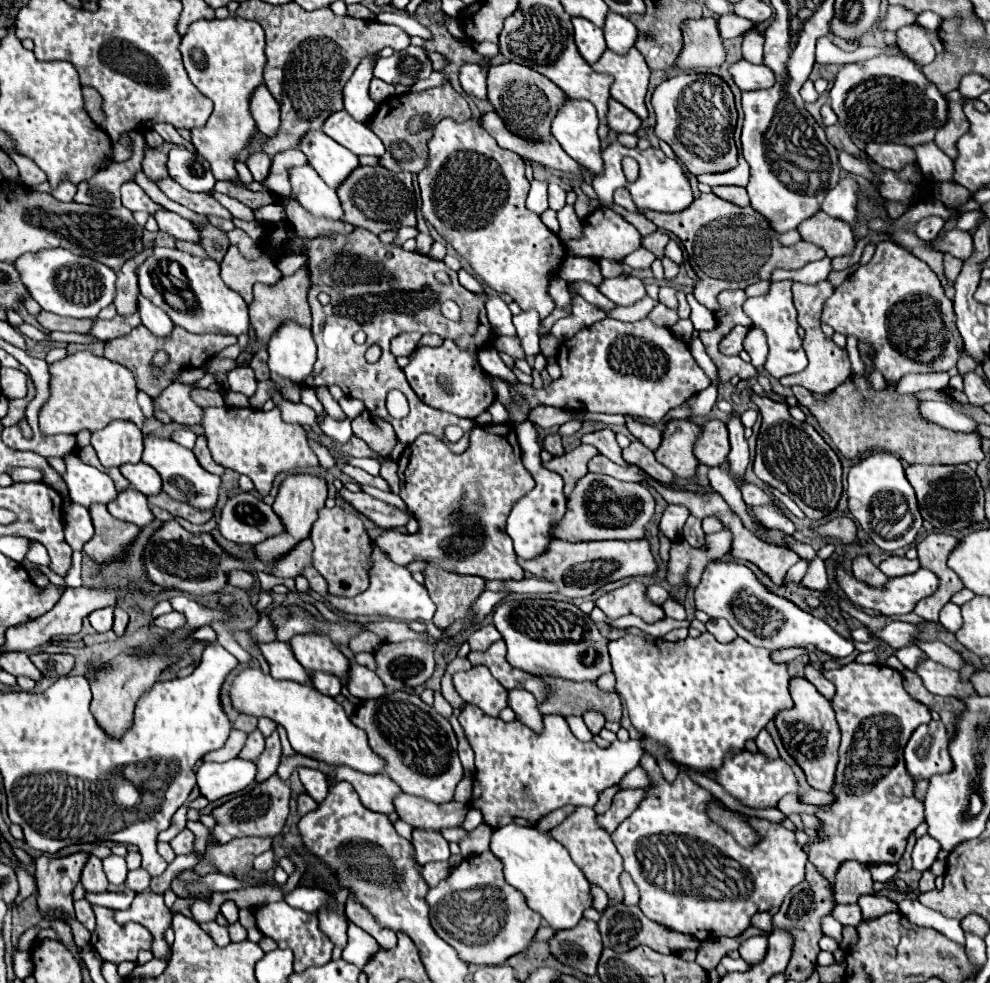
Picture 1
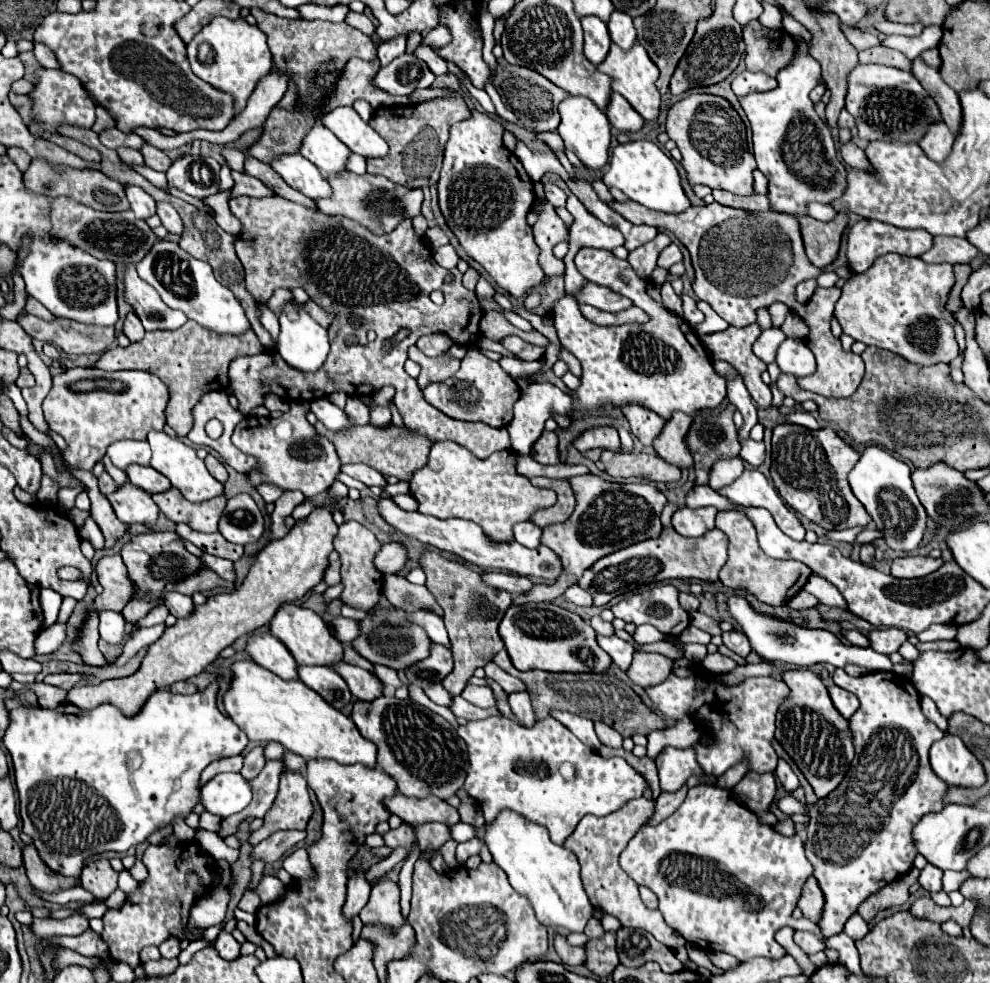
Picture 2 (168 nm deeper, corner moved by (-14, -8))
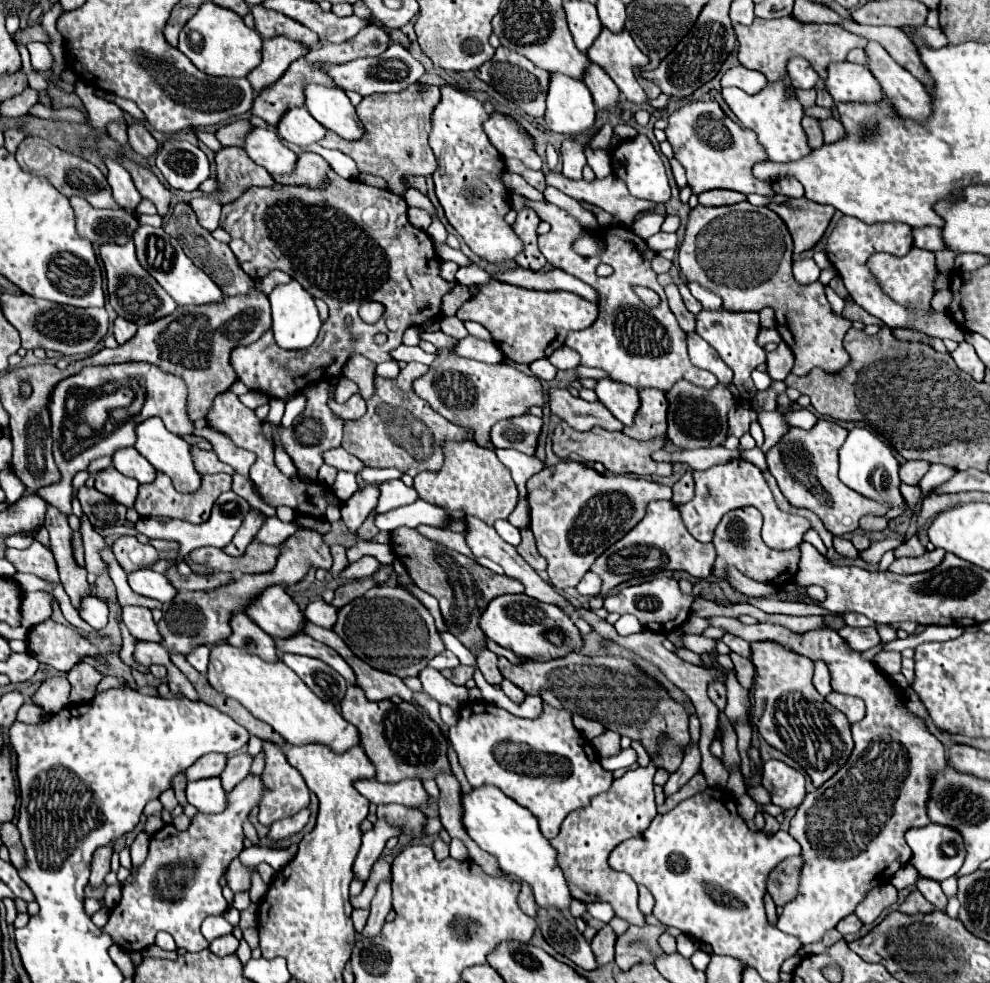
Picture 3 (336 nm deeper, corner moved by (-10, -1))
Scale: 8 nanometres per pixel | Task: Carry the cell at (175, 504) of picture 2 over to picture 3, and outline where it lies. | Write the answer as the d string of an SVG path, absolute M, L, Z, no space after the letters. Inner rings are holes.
M156 473L156 479L152 483L140 485L134 509L140 517L168 517L168 519L182 519L188 523L202 523L202 521L208 521L210 509L218 499L218 495L224 491L230 491L230 487L232 487L232 477L226 473L204 475L204 485L200 485L200 489L196 489L194 493L184 495L174 489L170 477L166 477L164 473Z

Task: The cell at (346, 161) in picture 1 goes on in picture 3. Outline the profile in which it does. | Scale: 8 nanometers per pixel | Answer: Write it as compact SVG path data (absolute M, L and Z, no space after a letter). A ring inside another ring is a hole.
M306 107L288 109L278 121L276 129L280 139L294 145L312 145L326 135L326 129L308 113Z

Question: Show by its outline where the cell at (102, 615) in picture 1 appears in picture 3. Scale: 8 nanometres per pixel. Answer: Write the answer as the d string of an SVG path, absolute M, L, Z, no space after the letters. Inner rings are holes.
M94 595L82 597L80 607L78 607L78 613L96 631L104 629L106 623L108 623L108 605L102 599L94 597Z

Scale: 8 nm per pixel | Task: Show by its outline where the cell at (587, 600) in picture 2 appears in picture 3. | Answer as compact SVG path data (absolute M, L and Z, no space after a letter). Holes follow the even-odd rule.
M588 571L586 575L584 575L584 579L578 583L578 593L582 593L582 595L588 595L588 597L594 597L594 595L600 595L600 587L602 587L602 579L596 575L596 573L592 573L592 571Z

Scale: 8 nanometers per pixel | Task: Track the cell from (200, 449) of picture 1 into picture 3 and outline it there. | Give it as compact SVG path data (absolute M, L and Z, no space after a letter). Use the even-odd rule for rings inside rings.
M192 445L192 457L194 457L194 467L202 475L206 475L206 473L228 473L228 475L232 475L234 473L234 469L230 465L222 463L214 451L204 451L204 449L198 449L196 445Z

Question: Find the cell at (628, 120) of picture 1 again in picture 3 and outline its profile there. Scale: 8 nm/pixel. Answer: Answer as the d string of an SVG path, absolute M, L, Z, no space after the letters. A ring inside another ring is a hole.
M590 63L588 69L586 69L586 75L582 79L586 83L586 87L590 89L592 97L594 97L594 103L600 107L600 109L610 109L618 103L618 95L620 91L616 89L616 83L610 79L610 75L598 67L596 63Z

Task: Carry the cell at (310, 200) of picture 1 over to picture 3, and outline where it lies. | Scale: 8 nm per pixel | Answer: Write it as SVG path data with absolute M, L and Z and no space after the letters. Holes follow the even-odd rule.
M254 127L246 133L244 151L252 161L262 165L268 173L290 173L296 167L298 155L290 151L274 131L264 127Z

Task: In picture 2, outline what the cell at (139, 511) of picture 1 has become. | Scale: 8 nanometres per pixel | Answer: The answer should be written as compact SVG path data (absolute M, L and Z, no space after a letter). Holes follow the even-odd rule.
M134 484L118 486L114 494L108 494L108 500L124 524L144 524L154 526L158 520L158 506L154 504L152 496Z

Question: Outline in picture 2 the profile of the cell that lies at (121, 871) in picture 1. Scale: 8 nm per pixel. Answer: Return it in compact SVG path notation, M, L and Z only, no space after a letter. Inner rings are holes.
M122 870L120 872L120 878L118 878L118 888L126 894L130 894L134 888L138 888L138 882L132 878L132 874L128 870Z

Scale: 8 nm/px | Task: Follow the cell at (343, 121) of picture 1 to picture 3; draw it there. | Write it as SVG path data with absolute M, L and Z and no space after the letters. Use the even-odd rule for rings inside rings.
M308 83L304 87L304 97L306 109L320 121L320 125L348 141L356 141L362 137L364 127L342 89Z

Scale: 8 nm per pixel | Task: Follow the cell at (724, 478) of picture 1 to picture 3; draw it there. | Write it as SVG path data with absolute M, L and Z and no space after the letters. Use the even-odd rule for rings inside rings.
M712 447L712 449L696 449L696 451L676 451L674 453L674 461L682 461L688 463L692 469L708 469L720 463L726 463L730 459L738 459L740 453L738 451L728 451L726 447Z

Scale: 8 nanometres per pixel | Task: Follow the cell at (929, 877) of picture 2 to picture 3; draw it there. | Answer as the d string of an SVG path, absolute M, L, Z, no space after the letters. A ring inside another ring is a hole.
M918 879L918 881L916 881L916 887L918 887L918 889L922 891L922 895L934 905L936 911L946 911L948 899L946 899L940 883L936 883L936 881L926 881L926 879Z

